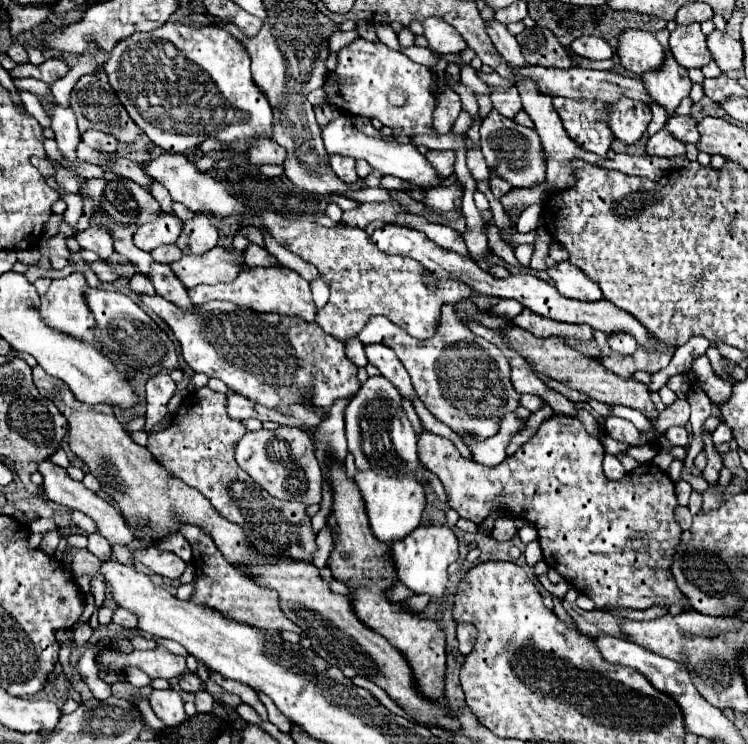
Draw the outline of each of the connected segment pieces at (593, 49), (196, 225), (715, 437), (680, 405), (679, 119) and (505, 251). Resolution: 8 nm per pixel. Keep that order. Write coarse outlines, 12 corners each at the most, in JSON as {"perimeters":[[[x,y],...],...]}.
{"perimeters":[[[580,36],[570,44],[574,54],[590,60],[614,56],[608,42]],[[206,214],[184,222],[176,246],[202,254],[218,244],[218,228]],[[722,422],[712,432],[712,442],[730,442],[732,430]],[[678,398],[668,406],[652,428],[666,432],[684,426],[690,420],[688,400]],[[674,116],[670,128],[682,142],[698,144],[698,120],[692,116]],[[494,219],[486,225],[488,247],[494,255],[520,267],[513,249],[500,237]]]}

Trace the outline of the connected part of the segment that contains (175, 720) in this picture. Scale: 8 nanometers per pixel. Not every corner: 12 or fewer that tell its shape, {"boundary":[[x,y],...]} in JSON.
{"boundary":[[174,688],[154,690],[150,706],[166,726],[186,720]]}

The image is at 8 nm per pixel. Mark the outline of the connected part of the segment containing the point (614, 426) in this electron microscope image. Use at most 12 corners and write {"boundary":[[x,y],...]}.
{"boundary":[[616,416],[604,418],[610,438],[630,446],[642,446],[636,426]]}

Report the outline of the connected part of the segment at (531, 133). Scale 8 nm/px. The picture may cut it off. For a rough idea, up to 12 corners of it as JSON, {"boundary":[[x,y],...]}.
{"boundary":[[492,110],[480,126],[488,168],[512,188],[546,180],[536,130]]}

